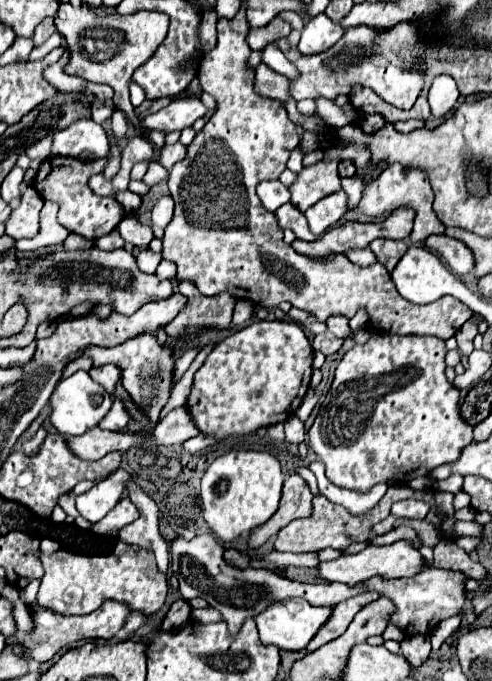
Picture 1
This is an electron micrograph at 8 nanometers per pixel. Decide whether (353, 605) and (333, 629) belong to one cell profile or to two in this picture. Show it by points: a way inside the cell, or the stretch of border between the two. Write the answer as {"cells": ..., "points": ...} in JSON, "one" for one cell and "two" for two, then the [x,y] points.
{"cells":"one","points":[[340,615]]}

